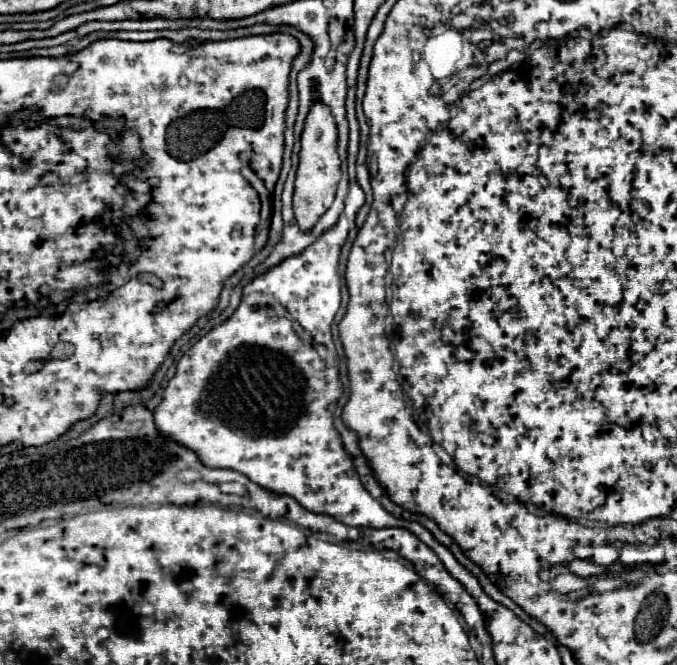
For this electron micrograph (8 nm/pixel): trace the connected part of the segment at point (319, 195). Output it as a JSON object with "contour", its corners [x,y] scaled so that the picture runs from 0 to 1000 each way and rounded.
{"contour":[[[465,155],[453,173],[451,197],[445,203],[445,230],[442,230],[442,254],[436,269],[436,293],[433,293],[433,317],[442,341],[448,347],[459,344],[465,332],[489,311],[498,272],[504,269],[501,257],[501,233],[498,233],[498,191],[489,176],[489,167],[477,155]]]}

